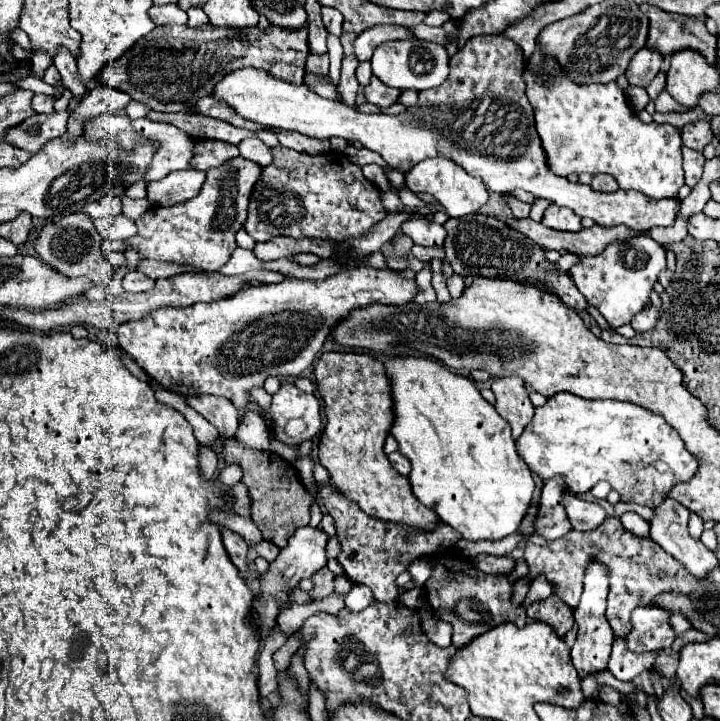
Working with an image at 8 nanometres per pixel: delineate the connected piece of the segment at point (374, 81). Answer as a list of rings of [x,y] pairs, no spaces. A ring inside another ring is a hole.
[[[376,76],[370,78],[370,84],[364,88],[364,96],[366,96],[366,102],[370,104],[376,104],[380,108],[386,108],[386,106],[392,106],[398,96],[400,96],[400,90],[396,88],[388,88],[386,84],[382,84]]]

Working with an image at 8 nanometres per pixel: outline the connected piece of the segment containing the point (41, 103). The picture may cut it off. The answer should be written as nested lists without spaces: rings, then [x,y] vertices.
[[[36,94],[32,100],[32,108],[36,112],[52,112],[54,110],[54,96],[46,96],[46,94]]]

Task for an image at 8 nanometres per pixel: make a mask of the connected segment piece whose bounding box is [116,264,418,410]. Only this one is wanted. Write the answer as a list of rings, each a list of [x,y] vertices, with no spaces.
[[[356,264],[350,270],[340,270],[324,280],[292,280],[286,278],[278,284],[242,288],[230,298],[210,304],[194,304],[188,308],[160,308],[150,312],[142,320],[126,322],[118,326],[116,338],[120,348],[132,356],[138,366],[156,380],[162,388],[192,396],[214,394],[228,398],[236,408],[244,410],[250,396],[248,390],[262,386],[268,376],[300,376],[312,366],[326,338],[332,334],[338,320],[346,320],[354,308],[366,308],[368,304],[408,304],[418,294],[414,278],[406,278],[400,272],[388,268],[372,268],[368,264]]]

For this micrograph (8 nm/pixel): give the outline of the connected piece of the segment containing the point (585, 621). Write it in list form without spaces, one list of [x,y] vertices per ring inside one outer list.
[[[590,562],[588,570],[586,570],[586,578],[584,578],[584,594],[582,594],[582,600],[580,600],[578,608],[574,610],[574,618],[576,618],[576,624],[578,624],[578,640],[570,650],[572,664],[574,664],[580,678],[584,678],[588,674],[594,674],[594,672],[606,670],[606,664],[610,660],[614,634],[612,634],[610,624],[604,618],[606,596],[608,596],[606,566],[600,564],[600,562]]]

